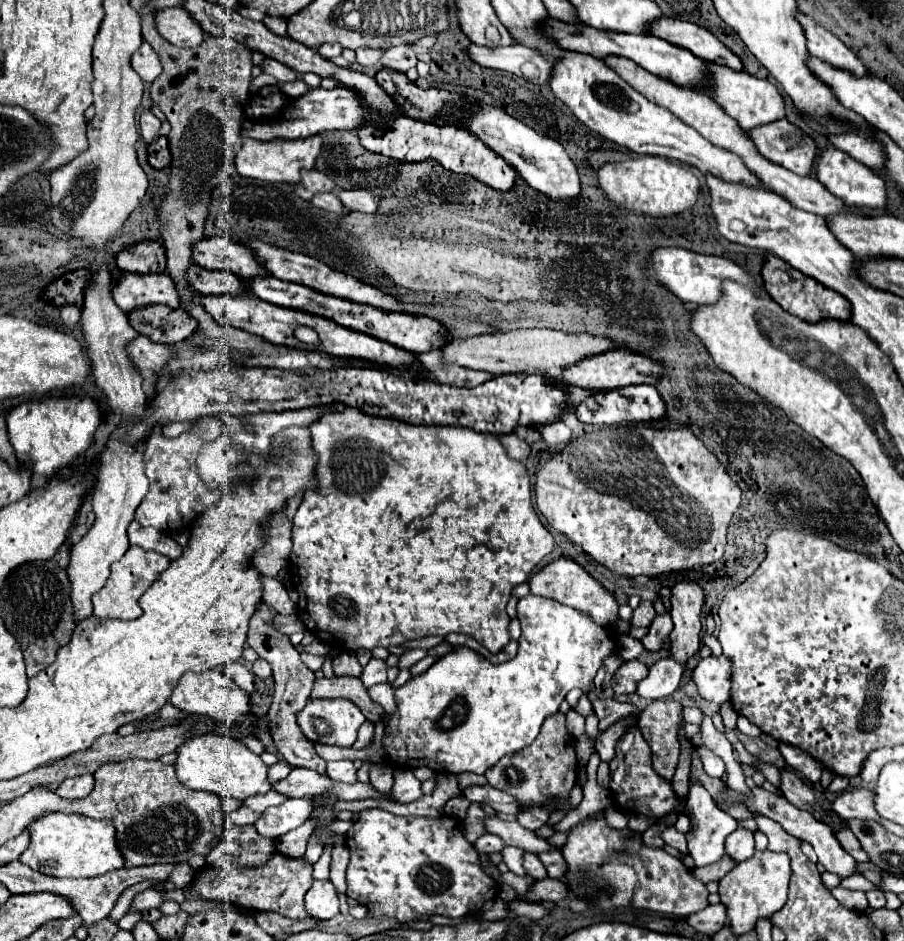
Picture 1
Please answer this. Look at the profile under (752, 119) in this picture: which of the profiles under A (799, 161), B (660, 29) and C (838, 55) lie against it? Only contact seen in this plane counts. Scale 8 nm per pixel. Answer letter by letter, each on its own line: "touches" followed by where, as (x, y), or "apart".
A: touches (764, 124)
B: touches (725, 66)
C: apart

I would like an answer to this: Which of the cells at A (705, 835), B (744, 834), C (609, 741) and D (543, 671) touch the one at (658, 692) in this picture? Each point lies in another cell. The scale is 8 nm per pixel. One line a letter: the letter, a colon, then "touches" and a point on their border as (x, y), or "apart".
A: apart
B: apart
C: apart
D: apart

